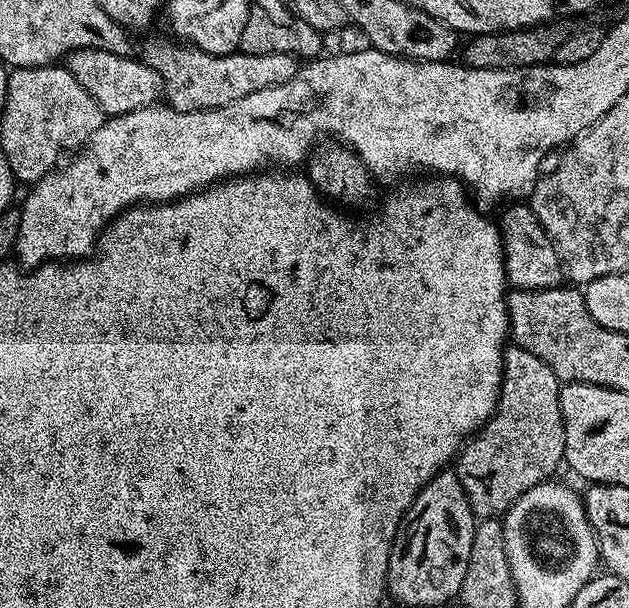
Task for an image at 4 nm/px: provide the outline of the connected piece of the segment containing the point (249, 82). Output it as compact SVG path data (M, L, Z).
M170 40L152 41L146 48L144 62L162 79L165 103L181 112L228 106L228 102L236 102L236 98L244 98L244 94L256 94L256 90L288 82L300 67L295 57L284 54L213 56L199 48Z

